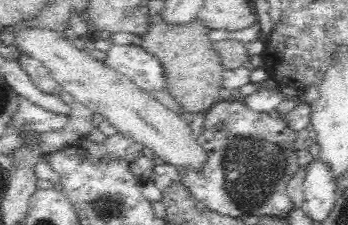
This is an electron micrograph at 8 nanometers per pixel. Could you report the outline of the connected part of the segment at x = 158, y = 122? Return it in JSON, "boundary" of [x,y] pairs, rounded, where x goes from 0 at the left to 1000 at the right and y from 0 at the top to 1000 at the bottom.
{"boundary":[[[95,129],[49,156],[49,196],[78,244],[124,280],[124,293],[164,356],[181,400],[201,413],[216,449],[236,458],[264,498],[290,502],[342,591],[425,653],[443,698],[457,698],[511,760],[552,760],[583,778],[601,684],[560,618],[543,547],[517,511],[445,444],[428,404],[417,404],[388,356],[325,316],[296,276],[267,262],[253,222],[227,222],[204,187],[198,156],[155,138]]]}

